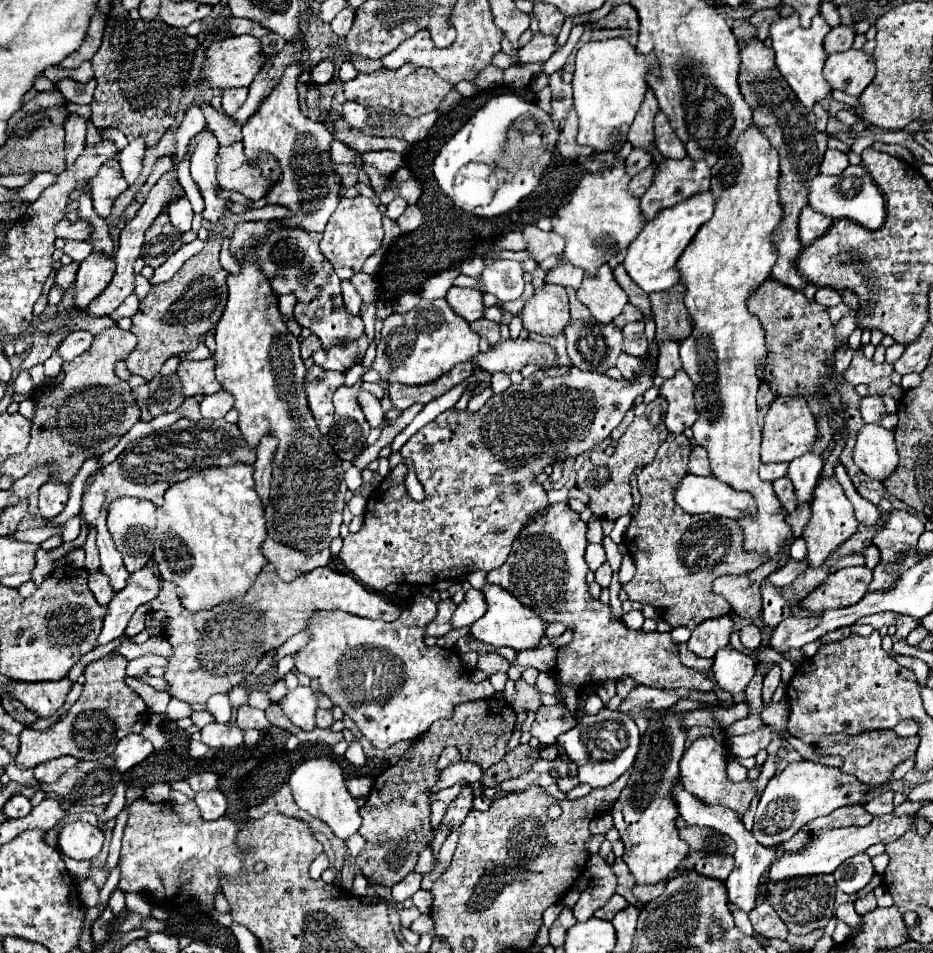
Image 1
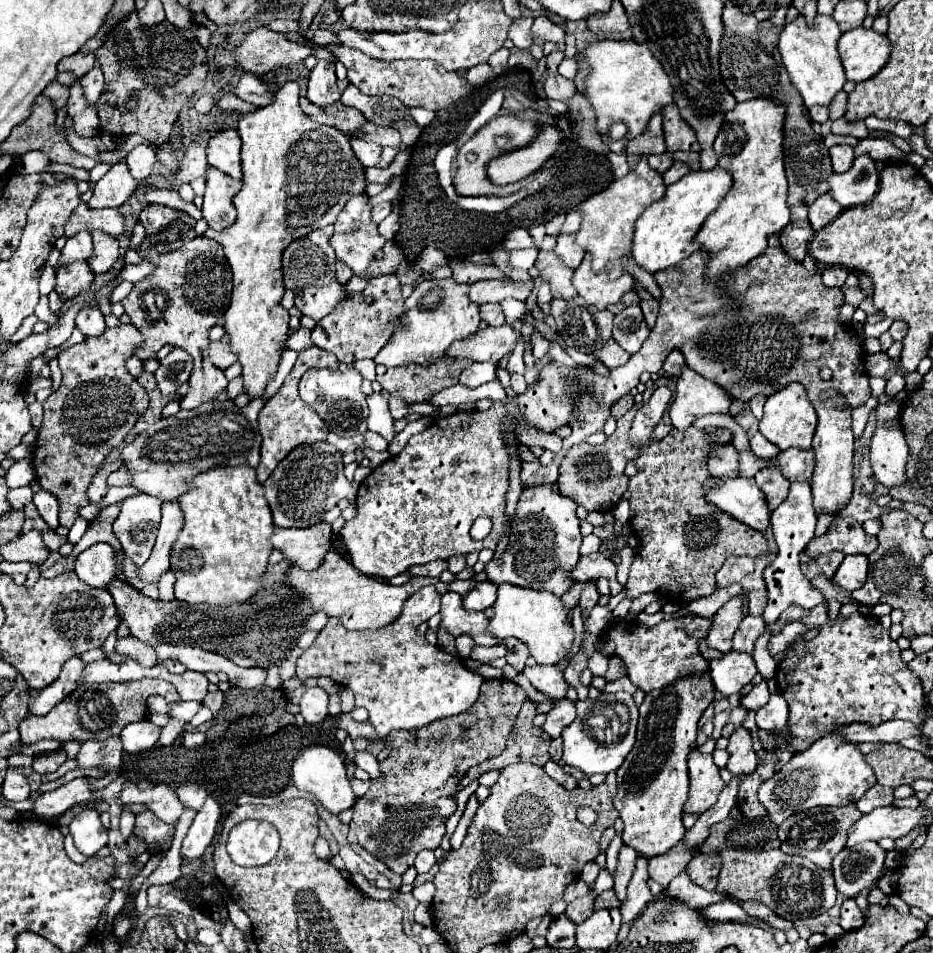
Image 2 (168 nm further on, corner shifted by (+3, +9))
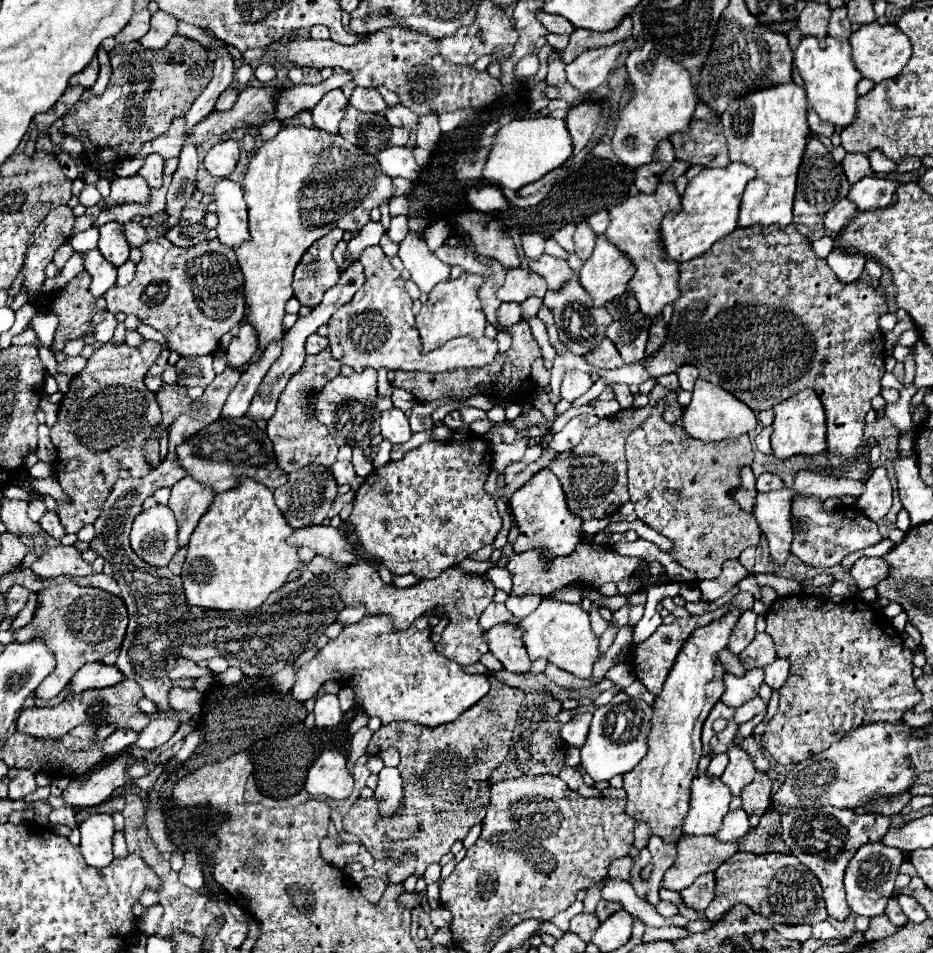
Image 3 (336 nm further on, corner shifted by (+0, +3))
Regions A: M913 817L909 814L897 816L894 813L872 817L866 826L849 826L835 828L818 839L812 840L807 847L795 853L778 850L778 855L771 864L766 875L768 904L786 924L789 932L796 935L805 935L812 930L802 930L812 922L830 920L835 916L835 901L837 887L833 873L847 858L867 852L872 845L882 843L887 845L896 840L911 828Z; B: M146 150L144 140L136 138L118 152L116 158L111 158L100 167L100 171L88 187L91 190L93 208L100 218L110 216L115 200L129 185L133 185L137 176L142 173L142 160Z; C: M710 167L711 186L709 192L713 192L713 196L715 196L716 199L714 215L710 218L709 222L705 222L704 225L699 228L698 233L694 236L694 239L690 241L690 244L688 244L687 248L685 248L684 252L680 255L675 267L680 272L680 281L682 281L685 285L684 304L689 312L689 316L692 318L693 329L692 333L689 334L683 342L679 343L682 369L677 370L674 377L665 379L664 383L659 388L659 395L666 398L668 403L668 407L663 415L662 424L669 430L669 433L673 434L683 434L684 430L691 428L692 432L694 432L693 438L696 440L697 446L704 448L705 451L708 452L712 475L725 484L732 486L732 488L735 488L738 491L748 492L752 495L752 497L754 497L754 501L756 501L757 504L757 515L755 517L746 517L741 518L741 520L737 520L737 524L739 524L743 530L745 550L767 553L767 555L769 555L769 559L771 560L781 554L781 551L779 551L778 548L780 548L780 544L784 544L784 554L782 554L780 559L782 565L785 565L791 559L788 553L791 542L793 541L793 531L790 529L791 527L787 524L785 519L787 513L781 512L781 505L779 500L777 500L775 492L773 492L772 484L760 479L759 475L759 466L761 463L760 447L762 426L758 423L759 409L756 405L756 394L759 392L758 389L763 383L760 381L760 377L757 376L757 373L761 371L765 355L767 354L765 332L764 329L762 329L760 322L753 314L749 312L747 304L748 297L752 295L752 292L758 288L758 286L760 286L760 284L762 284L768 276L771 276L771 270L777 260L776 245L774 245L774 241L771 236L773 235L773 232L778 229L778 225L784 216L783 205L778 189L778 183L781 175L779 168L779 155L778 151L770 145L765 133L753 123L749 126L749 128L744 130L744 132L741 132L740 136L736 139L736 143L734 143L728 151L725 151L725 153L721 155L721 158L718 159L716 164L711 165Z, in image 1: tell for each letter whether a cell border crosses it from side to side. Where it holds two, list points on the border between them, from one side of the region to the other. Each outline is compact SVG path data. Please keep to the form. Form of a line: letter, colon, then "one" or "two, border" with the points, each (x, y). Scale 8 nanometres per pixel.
A: two, border (832, 874), (793, 875), (767, 882)
B: two, border (116, 157), (123, 178), (128, 185)
C: two, border (682, 369), (691, 379), (695, 388), (693, 400), (697, 411), (697, 418), (691, 427)

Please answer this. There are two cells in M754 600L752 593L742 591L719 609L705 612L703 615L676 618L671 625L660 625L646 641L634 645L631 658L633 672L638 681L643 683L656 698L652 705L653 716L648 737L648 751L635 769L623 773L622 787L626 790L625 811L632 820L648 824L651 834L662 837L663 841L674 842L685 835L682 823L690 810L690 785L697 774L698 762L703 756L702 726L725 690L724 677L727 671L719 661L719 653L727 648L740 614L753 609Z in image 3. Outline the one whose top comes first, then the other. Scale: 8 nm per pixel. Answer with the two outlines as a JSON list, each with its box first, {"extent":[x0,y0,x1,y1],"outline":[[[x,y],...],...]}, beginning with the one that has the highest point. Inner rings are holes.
[{"extent":[631,591,755,696],"outline":[[[742,591],[733,597],[729,603],[721,606],[719,609],[717,608],[714,611],[705,612],[703,615],[692,615],[688,618],[676,618],[671,625],[660,625],[646,641],[634,645],[631,661],[633,664],[633,672],[638,681],[643,683],[652,695],[658,696],[662,691],[668,674],[671,673],[672,665],[675,665],[676,656],[679,656],[679,652],[683,649],[683,646],[688,637],[691,636],[691,633],[694,632],[695,629],[708,625],[708,623],[715,621],[715,619],[719,619],[722,614],[727,613],[730,606],[737,606],[743,611],[752,610],[755,602],[754,600],[752,593]]]},{"extent":[623,606,742,842],"outline":[[[730,606],[726,614],[695,629],[688,637],[652,705],[648,751],[635,769],[623,773],[627,815],[636,822],[648,824],[651,834],[662,837],[663,841],[674,842],[685,835],[682,823],[690,810],[690,785],[703,756],[702,726],[725,690],[727,671],[719,661],[719,653],[727,648],[742,612],[739,607]]]}]

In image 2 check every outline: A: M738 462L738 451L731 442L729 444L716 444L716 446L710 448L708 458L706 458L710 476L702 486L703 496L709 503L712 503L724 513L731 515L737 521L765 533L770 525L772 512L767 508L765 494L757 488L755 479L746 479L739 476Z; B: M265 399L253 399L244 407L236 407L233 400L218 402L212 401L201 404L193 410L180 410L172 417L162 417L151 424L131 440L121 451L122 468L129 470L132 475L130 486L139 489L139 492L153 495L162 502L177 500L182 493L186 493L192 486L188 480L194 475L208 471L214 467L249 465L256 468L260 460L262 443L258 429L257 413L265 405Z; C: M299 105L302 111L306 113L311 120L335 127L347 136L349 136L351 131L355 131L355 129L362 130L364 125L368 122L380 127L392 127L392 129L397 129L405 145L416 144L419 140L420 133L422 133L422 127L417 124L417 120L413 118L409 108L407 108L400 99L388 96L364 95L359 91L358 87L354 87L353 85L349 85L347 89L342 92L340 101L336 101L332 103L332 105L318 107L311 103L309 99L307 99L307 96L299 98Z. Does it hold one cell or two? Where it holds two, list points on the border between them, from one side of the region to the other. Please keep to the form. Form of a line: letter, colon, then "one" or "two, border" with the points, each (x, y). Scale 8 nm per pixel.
A: two, border (710, 476), (724, 476), (738, 476)
B: one
C: two, border (339, 102), (354, 107), (367, 122)

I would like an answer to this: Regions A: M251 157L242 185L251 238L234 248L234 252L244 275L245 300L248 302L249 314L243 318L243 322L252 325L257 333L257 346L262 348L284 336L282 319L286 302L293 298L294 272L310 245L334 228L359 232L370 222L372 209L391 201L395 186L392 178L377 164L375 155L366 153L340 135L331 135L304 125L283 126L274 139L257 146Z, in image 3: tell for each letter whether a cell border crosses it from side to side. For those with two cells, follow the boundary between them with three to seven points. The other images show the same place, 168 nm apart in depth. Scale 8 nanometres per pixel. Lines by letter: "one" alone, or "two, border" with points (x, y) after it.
A: one

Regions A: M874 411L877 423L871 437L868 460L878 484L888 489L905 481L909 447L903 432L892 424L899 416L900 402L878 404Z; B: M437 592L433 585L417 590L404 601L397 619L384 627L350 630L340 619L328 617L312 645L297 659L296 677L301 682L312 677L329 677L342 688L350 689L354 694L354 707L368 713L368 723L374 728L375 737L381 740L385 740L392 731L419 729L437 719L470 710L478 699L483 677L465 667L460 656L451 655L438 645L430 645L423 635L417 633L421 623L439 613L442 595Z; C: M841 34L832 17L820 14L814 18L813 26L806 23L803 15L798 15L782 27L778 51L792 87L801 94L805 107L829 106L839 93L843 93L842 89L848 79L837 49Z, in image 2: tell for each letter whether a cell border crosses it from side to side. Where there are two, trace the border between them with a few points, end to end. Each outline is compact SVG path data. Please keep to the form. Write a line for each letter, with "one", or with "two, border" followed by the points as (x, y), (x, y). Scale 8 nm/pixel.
A: one
B: one
C: one

